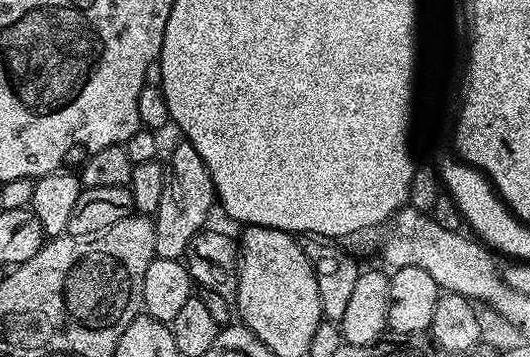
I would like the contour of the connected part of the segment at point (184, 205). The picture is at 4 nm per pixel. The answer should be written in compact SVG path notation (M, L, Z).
M187 140L172 150L172 155L166 158L166 173L162 188L162 201L154 215L154 248L158 258L183 259L188 253L188 246L194 236L205 229L208 213L214 206L214 191L212 177L198 152Z

